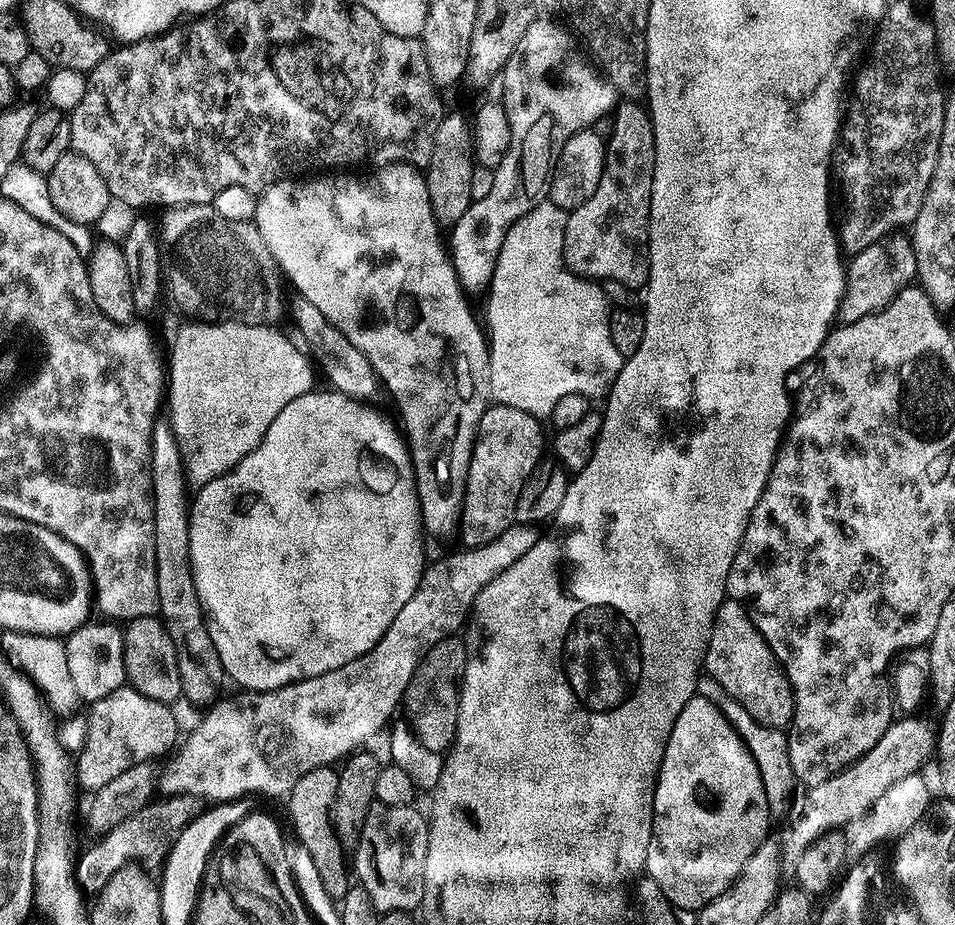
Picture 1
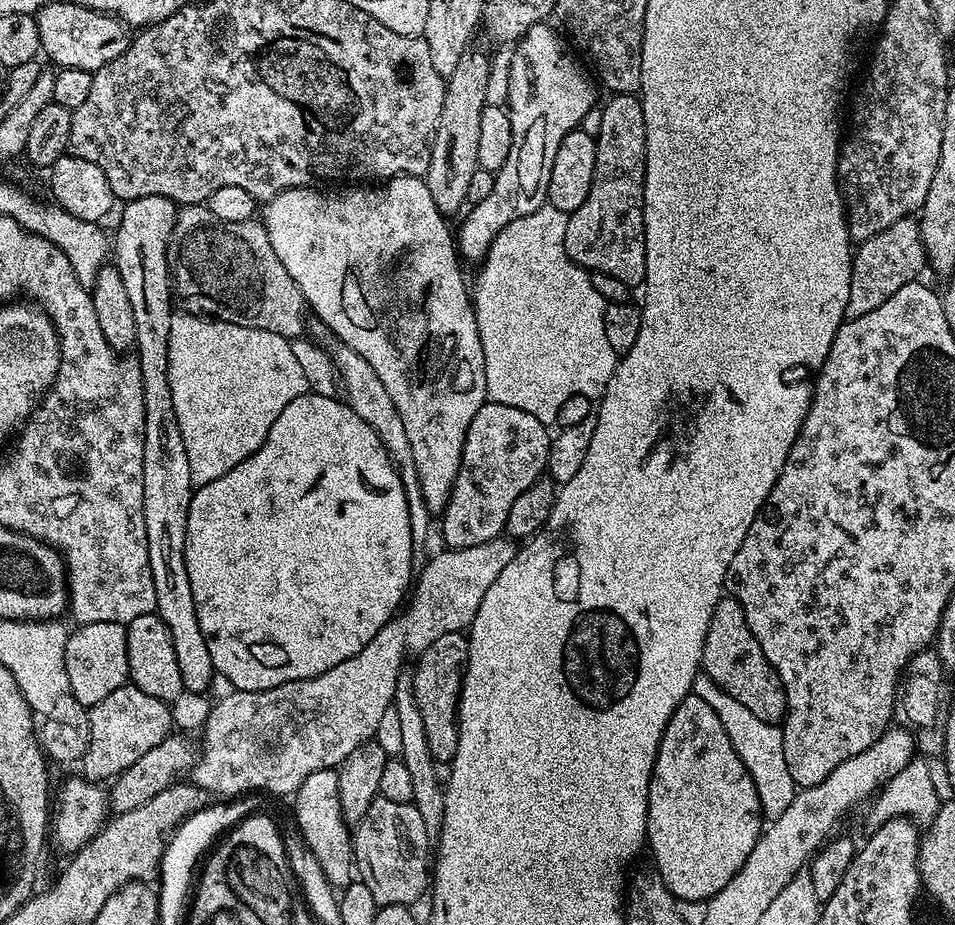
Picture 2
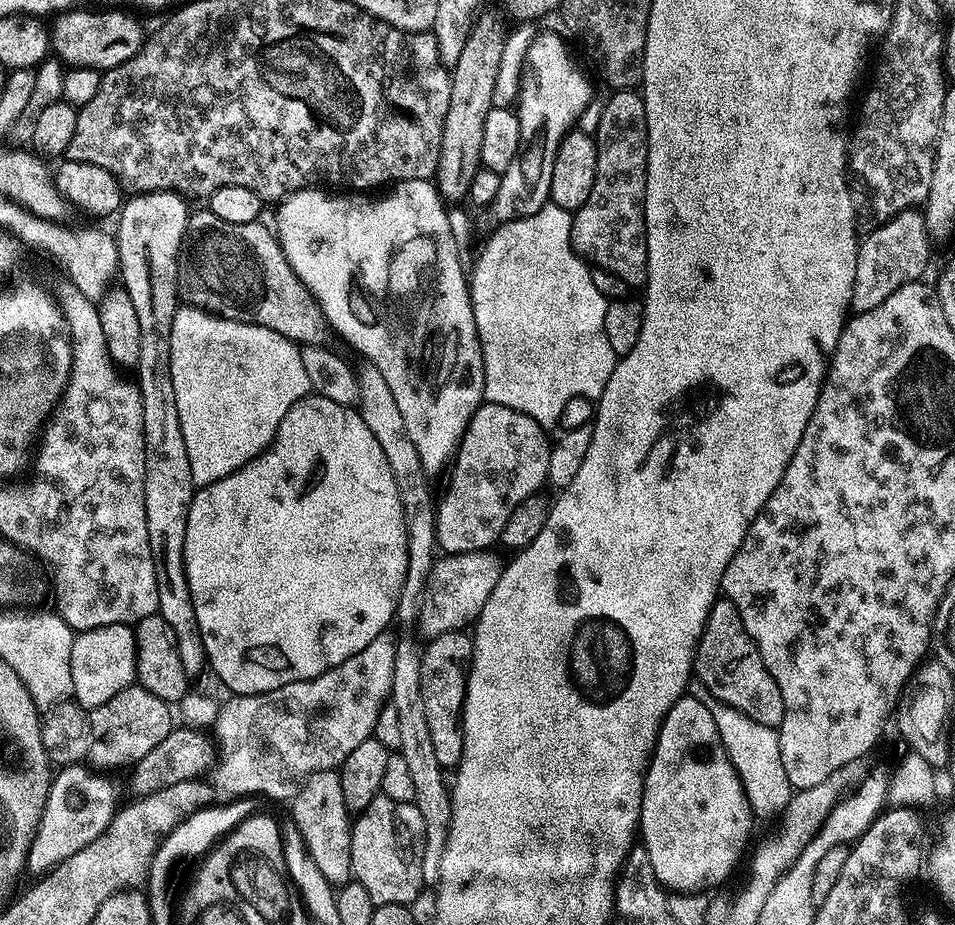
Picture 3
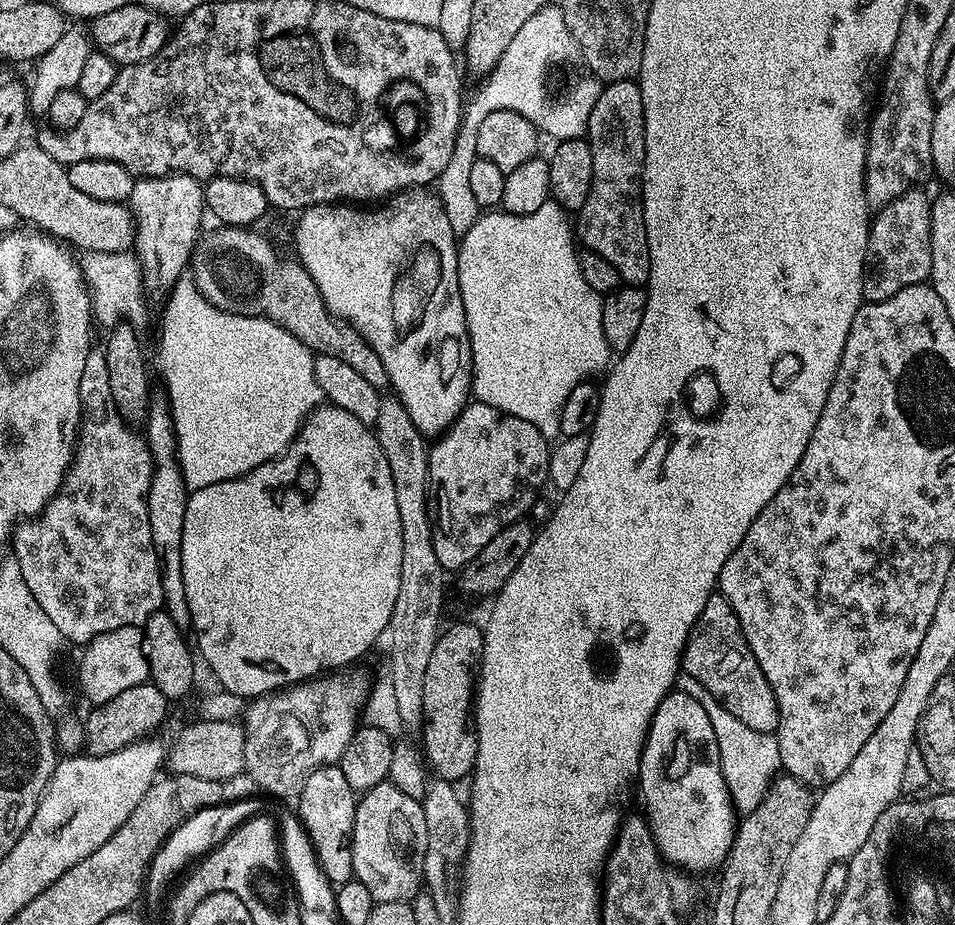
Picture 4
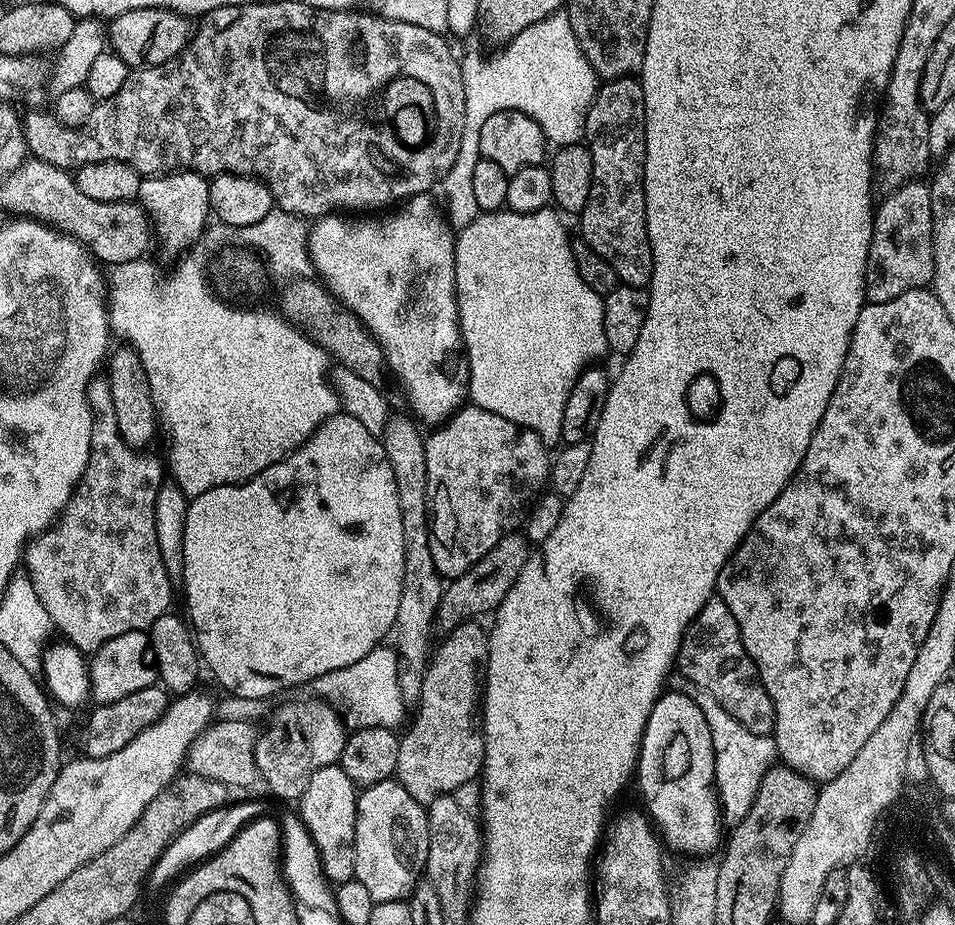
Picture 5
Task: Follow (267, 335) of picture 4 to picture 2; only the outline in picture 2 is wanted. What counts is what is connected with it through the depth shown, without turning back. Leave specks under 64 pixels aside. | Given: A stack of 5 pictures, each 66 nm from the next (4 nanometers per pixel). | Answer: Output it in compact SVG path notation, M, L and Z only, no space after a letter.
M176 314L172 317L172 333L168 343L168 381L172 387L172 401L174 402L178 430L182 430L182 442L186 446L186 458L190 462L190 478L196 488L201 488L214 482L214 478L222 478L222 474L234 470L234 466L238 466L243 460L253 456L262 446L262 442L266 442L266 434L270 434L270 426L274 426L274 418L278 418L278 414L282 414L282 410L286 410L286 406L290 402L294 402L294 398L304 395L308 384L298 359L294 358L289 337L279 336L270 330L262 330L261 328L224 324L221 320L205 318L199 314L183 315Z

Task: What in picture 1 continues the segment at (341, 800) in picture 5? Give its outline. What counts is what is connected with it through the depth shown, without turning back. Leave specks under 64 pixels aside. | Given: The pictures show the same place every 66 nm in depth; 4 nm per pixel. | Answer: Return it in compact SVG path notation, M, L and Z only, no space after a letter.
M332 766L312 768L302 774L286 797L288 816L292 819L292 828L296 831L298 844L310 852L319 877L322 878L323 889L335 902L346 898L346 890L350 886L350 860L346 857L346 849L341 846L332 829L332 807L338 794L337 769Z

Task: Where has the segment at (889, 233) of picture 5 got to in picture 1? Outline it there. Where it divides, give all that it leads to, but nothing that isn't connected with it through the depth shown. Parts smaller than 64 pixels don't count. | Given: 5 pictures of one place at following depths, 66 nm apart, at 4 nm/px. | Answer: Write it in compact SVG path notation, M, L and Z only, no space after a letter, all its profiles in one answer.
M889 234L884 239L866 246L847 261L843 292L836 307L835 319L840 322L866 318L885 308L895 296L913 283L916 274L916 259L912 241L904 234Z

